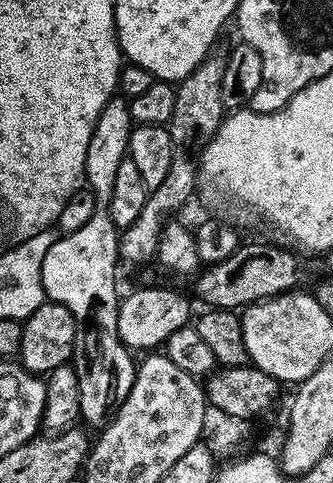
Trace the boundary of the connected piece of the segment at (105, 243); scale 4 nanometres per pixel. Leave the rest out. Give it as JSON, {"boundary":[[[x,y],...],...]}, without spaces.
{"boundary":[[[122,95],[112,96],[97,118],[89,138],[89,150],[85,150],[83,175],[86,187],[95,195],[93,218],[89,218],[81,230],[62,233],[41,263],[41,286],[46,299],[68,308],[75,319],[73,367],[79,379],[79,414],[82,423],[94,430],[102,430],[111,423],[125,398],[129,398],[137,371],[137,360],[131,357],[134,356],[132,349],[123,345],[117,330],[121,291],[115,285],[115,275],[121,269],[121,232],[107,215],[117,166],[128,159],[127,147],[132,127],[130,103]]]}

